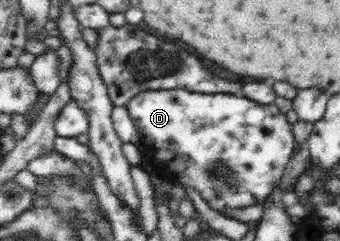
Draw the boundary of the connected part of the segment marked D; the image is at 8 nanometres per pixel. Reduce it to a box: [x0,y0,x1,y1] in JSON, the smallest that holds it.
[125,89,296,215]

